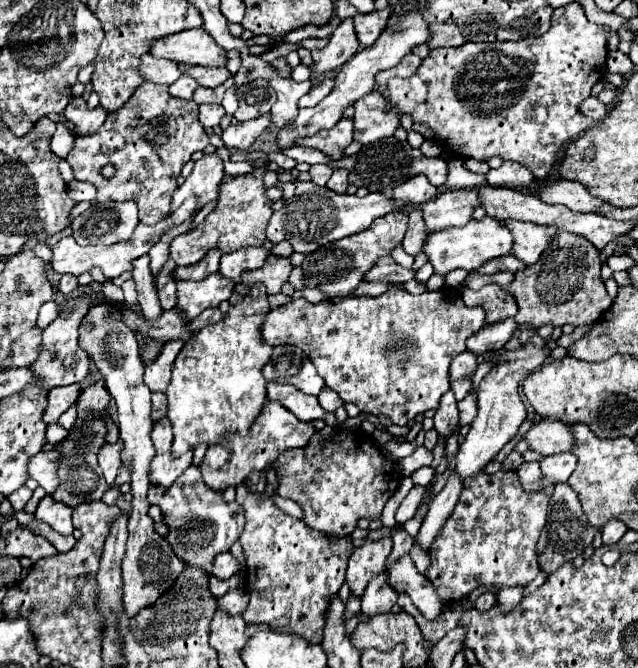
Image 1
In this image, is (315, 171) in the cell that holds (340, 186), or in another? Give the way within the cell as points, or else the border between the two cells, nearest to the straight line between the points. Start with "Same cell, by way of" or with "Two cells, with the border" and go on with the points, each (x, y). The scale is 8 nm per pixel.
Two cells, with the border (326, 186), (328, 180), (330, 179), (330, 176), (332, 175), (333, 169)

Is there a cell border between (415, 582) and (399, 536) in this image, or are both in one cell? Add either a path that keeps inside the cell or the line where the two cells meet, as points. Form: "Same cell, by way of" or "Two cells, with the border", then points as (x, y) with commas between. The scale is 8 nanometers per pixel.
Two cells, with the border (386, 570), (393, 563), (398, 562), (398, 560), (401, 560), (404, 556), (406, 556), (406, 554), (409, 554)

